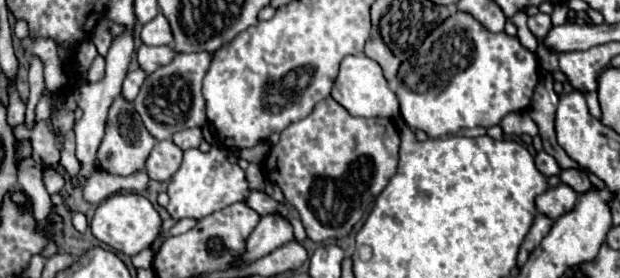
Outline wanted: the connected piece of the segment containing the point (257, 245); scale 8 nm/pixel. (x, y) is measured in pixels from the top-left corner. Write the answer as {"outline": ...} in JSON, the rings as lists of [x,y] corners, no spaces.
{"outline":[[[281,214],[263,216],[247,240],[247,252],[241,258],[241,262],[253,262],[291,240],[293,240],[293,226],[287,216]]]}

